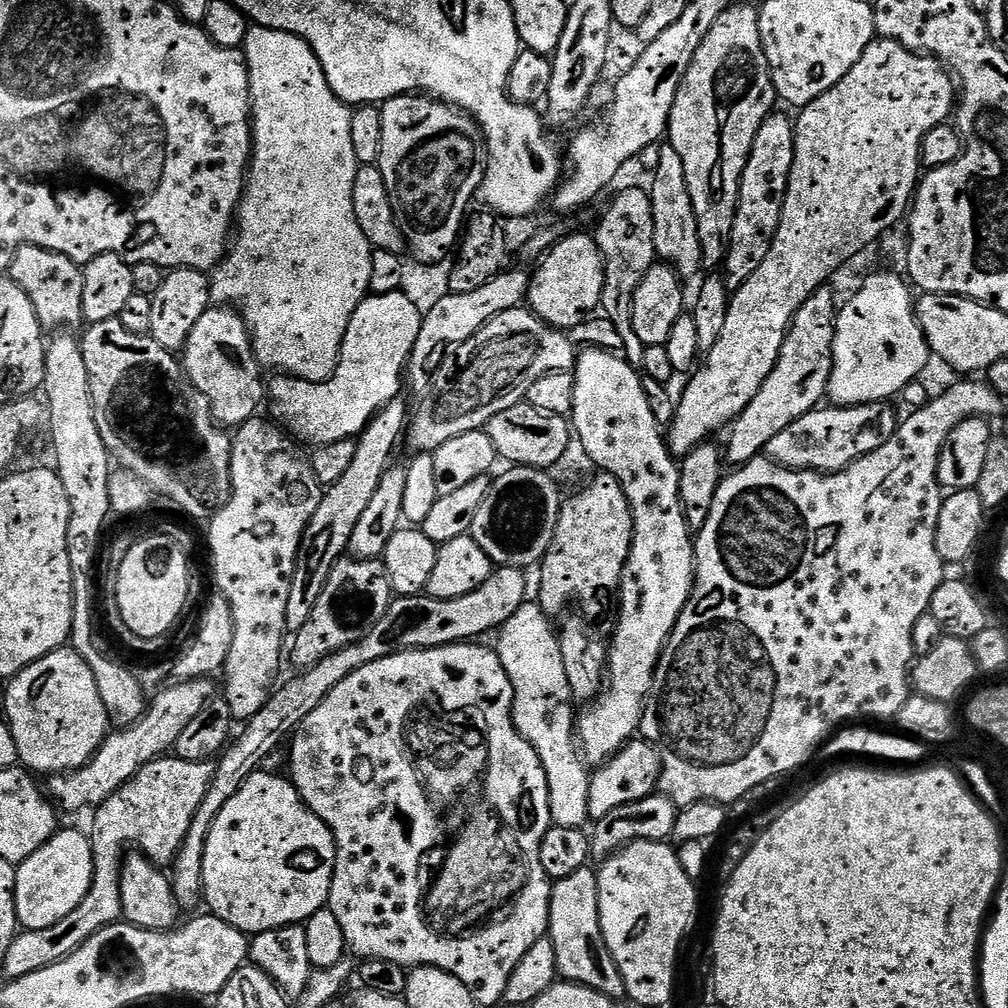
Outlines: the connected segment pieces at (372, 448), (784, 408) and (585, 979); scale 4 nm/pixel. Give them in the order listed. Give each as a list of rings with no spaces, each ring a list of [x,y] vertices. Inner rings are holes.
[[[404,398],[394,399],[385,405],[358,436],[354,462],[346,466],[346,474],[342,474],[338,482],[327,485],[326,491],[321,495],[318,510],[314,510],[314,518],[310,518],[310,526],[306,526],[302,542],[298,546],[294,578],[290,582],[290,599],[286,601],[286,622],[289,629],[306,626],[306,618],[310,618],[314,602],[318,602],[318,597],[330,578],[330,570],[348,552],[350,534],[354,534],[358,518],[362,518],[366,506],[370,506],[370,498],[374,498],[378,482],[382,482],[385,472],[393,463],[392,451],[399,440],[401,443],[409,420],[410,407]]]
[[[828,286],[819,288],[798,310],[792,325],[788,327],[788,336],[784,339],[770,378],[762,382],[762,390],[754,394],[754,402],[750,402],[750,406],[746,406],[746,410],[731,425],[727,433],[726,460],[732,466],[749,464],[757,459],[767,449],[774,434],[786,430],[790,422],[813,411],[825,399],[832,373],[832,343],[838,311],[838,299],[830,289]]]
[[[585,866],[553,883],[546,934],[554,942],[557,973],[567,983],[581,984],[606,994],[611,1000],[620,1000],[625,995],[624,983],[602,934],[596,873],[595,867]]]

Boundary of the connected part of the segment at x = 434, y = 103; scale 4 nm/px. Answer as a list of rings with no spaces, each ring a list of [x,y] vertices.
[[[423,94],[395,96],[385,100],[380,113],[382,150],[378,167],[407,251],[412,251],[411,259],[418,263],[440,263],[453,255],[469,215],[468,203],[477,199],[480,184],[484,181],[484,134],[471,116],[450,104],[443,104],[441,100],[433,100],[431,96]]]

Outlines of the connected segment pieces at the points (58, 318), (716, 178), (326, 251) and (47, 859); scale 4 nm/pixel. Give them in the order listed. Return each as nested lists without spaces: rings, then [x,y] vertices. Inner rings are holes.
[[[22,246],[14,254],[7,275],[30,298],[34,310],[45,330],[64,330],[68,324],[82,320],[82,282],[84,273],[81,265],[54,250],[38,246]]]
[[[733,3],[718,18],[718,22],[714,22],[710,34],[702,38],[702,46],[698,46],[694,62],[690,62],[686,78],[682,78],[682,86],[678,86],[678,98],[674,98],[674,110],[670,110],[666,133],[667,143],[678,150],[678,158],[682,158],[682,166],[686,170],[686,186],[690,190],[690,202],[698,222],[698,238],[705,269],[719,269],[728,259],[730,234],[734,230],[744,167],[750,158],[758,126],[762,126],[764,119],[772,115],[777,104],[776,88],[772,85],[772,75],[760,37],[759,11],[748,4]]]
[[[259,26],[249,27],[244,46],[244,61],[248,63],[248,81],[250,82],[250,98],[252,99],[252,159],[248,161],[248,175],[244,182],[244,197],[240,207],[236,209],[234,221],[234,246],[229,247],[227,256],[211,273],[212,304],[216,306],[235,306],[240,315],[248,323],[252,333],[252,349],[256,351],[256,359],[265,369],[274,369],[277,373],[297,376],[312,383],[328,380],[339,362],[339,351],[350,318],[369,295],[371,286],[371,260],[374,251],[372,244],[362,234],[362,226],[358,226],[358,218],[354,218],[354,178],[356,177],[356,155],[350,139],[350,118],[353,109],[343,104],[330,90],[330,82],[326,82],[326,74],[314,54],[314,50],[303,40],[289,32],[279,32],[273,28]]]
[[[74,829],[57,831],[55,836],[26,858],[16,868],[16,918],[24,930],[46,930],[54,922],[62,922],[70,910],[78,910],[78,902],[86,898],[92,885],[94,858],[92,842]]]

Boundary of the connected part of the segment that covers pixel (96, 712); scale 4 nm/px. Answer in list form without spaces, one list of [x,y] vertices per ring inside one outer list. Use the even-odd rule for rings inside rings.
[[[71,647],[59,648],[26,666],[7,681],[6,688],[6,723],[14,734],[14,746],[18,746],[19,763],[33,773],[72,772],[87,764],[109,735],[108,711],[98,694],[98,682],[88,663]]]

